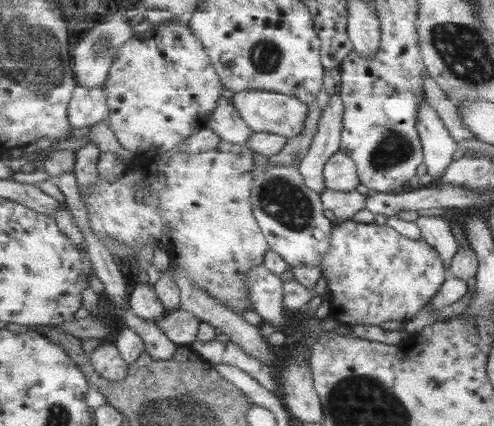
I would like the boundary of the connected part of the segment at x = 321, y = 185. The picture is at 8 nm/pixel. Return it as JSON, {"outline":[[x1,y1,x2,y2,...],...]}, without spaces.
{"outline":[[339,91,339,95,330,97,309,152,298,166,304,176,305,184,320,194,326,189,325,165,329,158,340,150,345,111,345,105]]}

